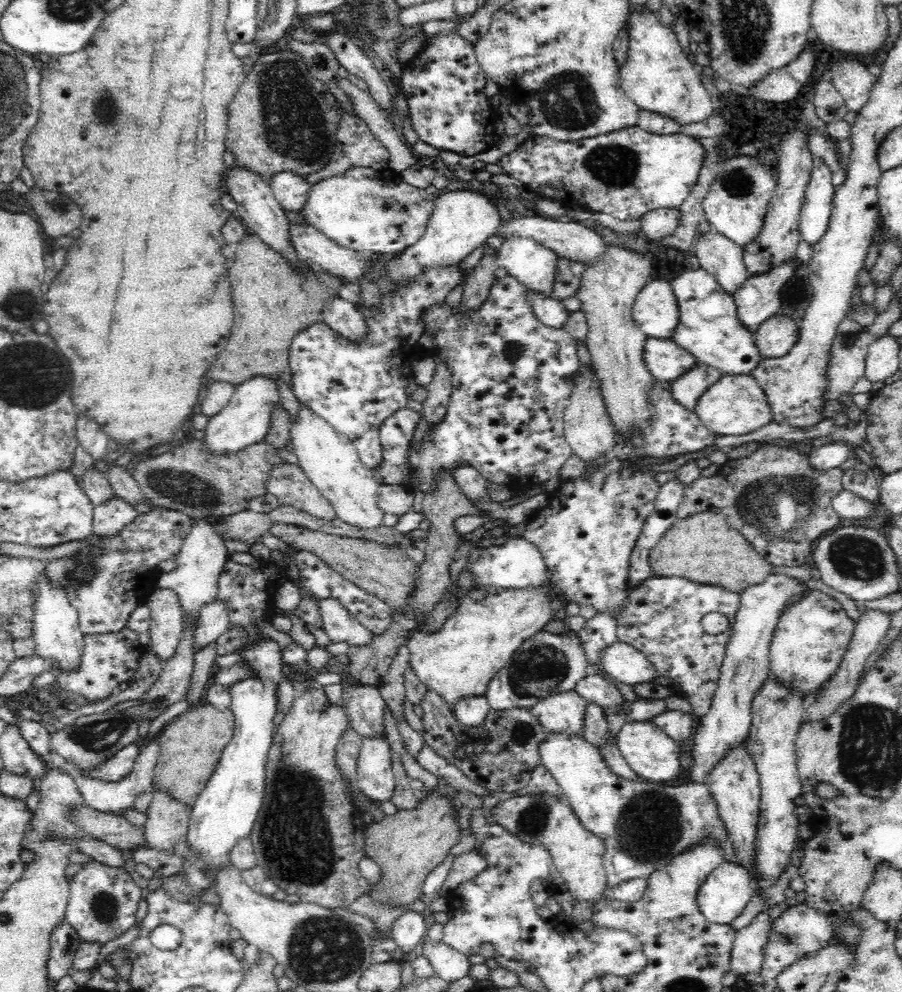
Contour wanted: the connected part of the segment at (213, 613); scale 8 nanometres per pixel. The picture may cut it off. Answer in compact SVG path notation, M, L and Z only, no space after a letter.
M215 600L201 606L198 628L196 628L193 647L198 653L204 646L212 644L224 632L230 630L230 620L227 613L227 602Z

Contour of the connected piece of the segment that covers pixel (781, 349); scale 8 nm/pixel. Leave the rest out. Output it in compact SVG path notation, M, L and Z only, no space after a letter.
M780 314L764 320L754 333L755 345L759 348L761 358L786 356L799 339L799 322Z

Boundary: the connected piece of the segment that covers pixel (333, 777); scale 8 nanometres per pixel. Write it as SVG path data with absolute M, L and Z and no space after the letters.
M323 688L300 689L273 734L267 754L264 798L249 836L255 848L257 866L280 890L296 894L300 902L314 903L328 909L337 906L346 909L368 890L368 883L357 865L366 856L367 818L360 818L360 812L346 798L342 775L335 760L338 740L348 728L348 720L347 707L330 703Z

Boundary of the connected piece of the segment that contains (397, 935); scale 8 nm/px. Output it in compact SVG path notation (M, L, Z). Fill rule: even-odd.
M406 911L391 925L391 938L397 946L408 956L414 948L423 942L427 932L424 913L417 911Z

